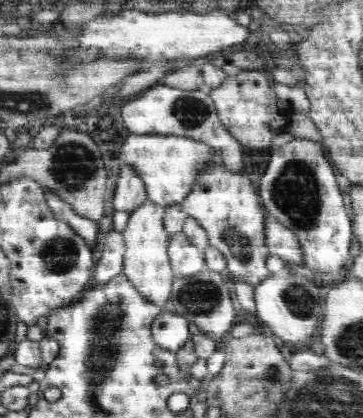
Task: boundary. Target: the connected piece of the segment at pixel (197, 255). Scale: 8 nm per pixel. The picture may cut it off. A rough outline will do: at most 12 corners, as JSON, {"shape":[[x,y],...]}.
{"shape":[[182,231],[168,255],[176,279],[209,271],[204,252]]}

